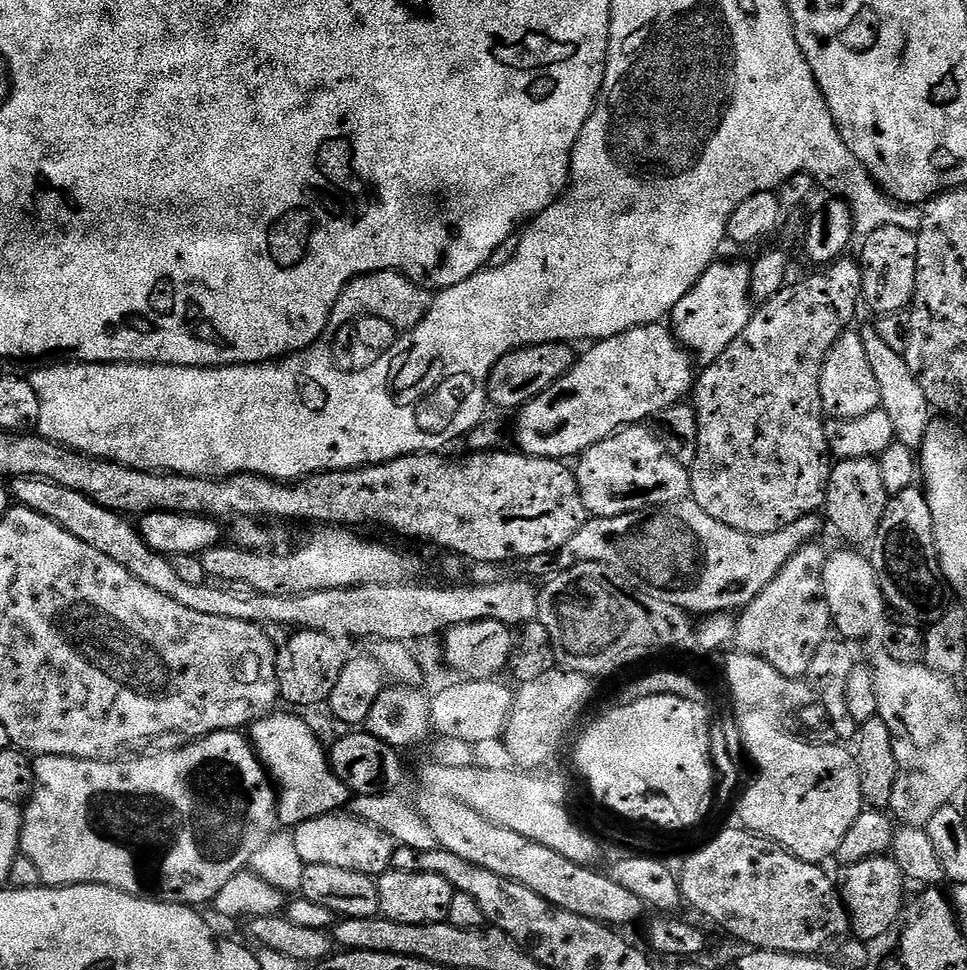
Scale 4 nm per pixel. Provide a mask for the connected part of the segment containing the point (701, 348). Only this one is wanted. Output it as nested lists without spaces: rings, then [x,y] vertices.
[[[713,262],[704,271],[686,298],[674,306],[670,317],[672,335],[697,361],[704,360],[705,365],[713,364],[725,352],[730,342],[749,324],[754,311],[749,267],[734,262],[720,263]]]

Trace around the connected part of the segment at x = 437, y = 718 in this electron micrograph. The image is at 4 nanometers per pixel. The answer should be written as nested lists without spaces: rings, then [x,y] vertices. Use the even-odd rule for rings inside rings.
[[[499,679],[459,681],[441,690],[437,696],[431,697],[430,718],[432,731],[436,736],[459,738],[462,742],[470,742],[477,746],[488,744],[491,740],[499,741],[508,724],[508,715],[512,709],[513,689],[499,684]]]

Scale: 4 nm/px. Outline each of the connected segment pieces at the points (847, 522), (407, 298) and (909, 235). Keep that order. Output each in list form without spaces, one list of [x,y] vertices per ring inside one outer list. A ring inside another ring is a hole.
[[[875,459],[842,460],[829,471],[828,490],[824,493],[823,511],[828,511],[828,520],[848,540],[853,540],[853,545],[871,541],[872,535],[878,530],[878,522],[882,522],[882,514],[888,508],[890,493],[886,490],[883,480],[880,479],[878,464]]]
[[[398,270],[371,272],[360,276],[344,288],[335,309],[332,311],[333,327],[339,328],[352,323],[357,317],[380,318],[392,324],[398,332],[415,331],[431,313],[433,295],[420,285],[416,285]]]
[[[885,226],[884,228],[879,228],[874,230],[874,234],[863,237],[862,243],[864,243],[864,249],[861,250],[860,256],[858,255],[858,263],[861,272],[864,273],[862,278],[862,286],[864,287],[862,293],[862,300],[865,305],[869,304],[876,312],[882,312],[878,314],[896,314],[894,312],[898,311],[899,308],[907,309],[912,302],[912,295],[916,293],[916,233],[908,232],[904,228],[899,228],[898,226]]]

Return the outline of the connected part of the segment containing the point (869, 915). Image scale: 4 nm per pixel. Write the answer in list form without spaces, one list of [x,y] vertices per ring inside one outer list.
[[[888,854],[854,862],[843,871],[842,895],[848,908],[851,935],[865,942],[882,939],[899,922],[900,911],[904,908],[904,872]]]

